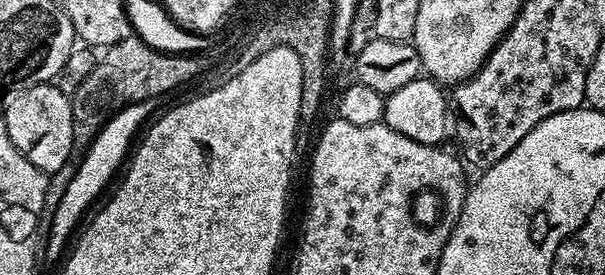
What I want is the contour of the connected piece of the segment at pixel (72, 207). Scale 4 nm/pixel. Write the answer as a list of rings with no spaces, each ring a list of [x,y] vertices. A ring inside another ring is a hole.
[[[134,103],[133,105],[126,105],[123,109],[113,112],[112,117],[108,120],[108,124],[94,138],[87,153],[79,158],[74,179],[70,179],[70,187],[66,187],[66,195],[62,195],[62,199],[58,203],[58,211],[54,211],[54,219],[50,222],[50,229],[52,229],[52,234],[48,237],[48,253],[50,256],[56,257],[60,252],[62,252],[61,254],[65,252],[66,246],[73,236],[72,228],[76,224],[78,224],[77,226],[81,224],[80,216],[88,208],[90,208],[89,210],[93,208],[92,200],[107,187],[108,180],[116,173],[116,168],[118,168],[118,173],[118,170],[121,168],[120,157],[125,156],[124,158],[127,158],[129,156],[130,146],[137,136],[136,113],[144,112],[145,109],[145,103]],[[128,144],[130,144],[129,149]],[[68,236],[70,236],[69,241]],[[64,244],[66,244],[65,249]]]

